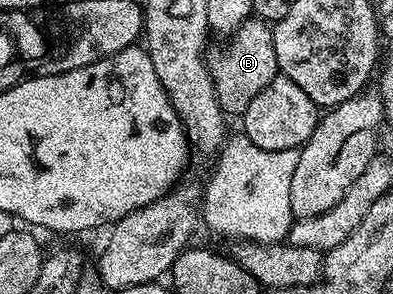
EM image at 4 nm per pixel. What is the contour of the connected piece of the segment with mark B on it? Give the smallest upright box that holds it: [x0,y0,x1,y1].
[208,18,279,118]

